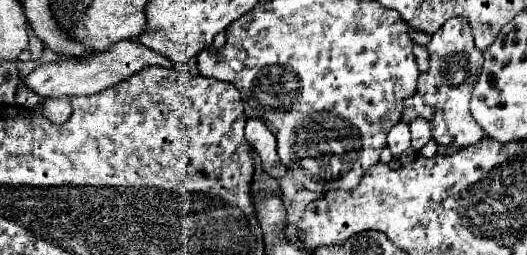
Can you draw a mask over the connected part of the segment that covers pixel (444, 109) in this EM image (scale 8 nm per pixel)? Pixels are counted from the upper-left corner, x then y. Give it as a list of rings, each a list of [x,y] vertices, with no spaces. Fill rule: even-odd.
[[[450,17],[434,35],[430,45],[430,69],[418,77],[418,91],[412,99],[406,101],[402,121],[410,123],[416,117],[424,117],[434,125],[434,139],[440,145],[454,145],[454,147],[470,147],[484,139],[484,129],[476,125],[470,113],[470,95],[474,83],[478,81],[482,69],[482,53],[474,45],[472,29],[468,21],[462,17]]]

